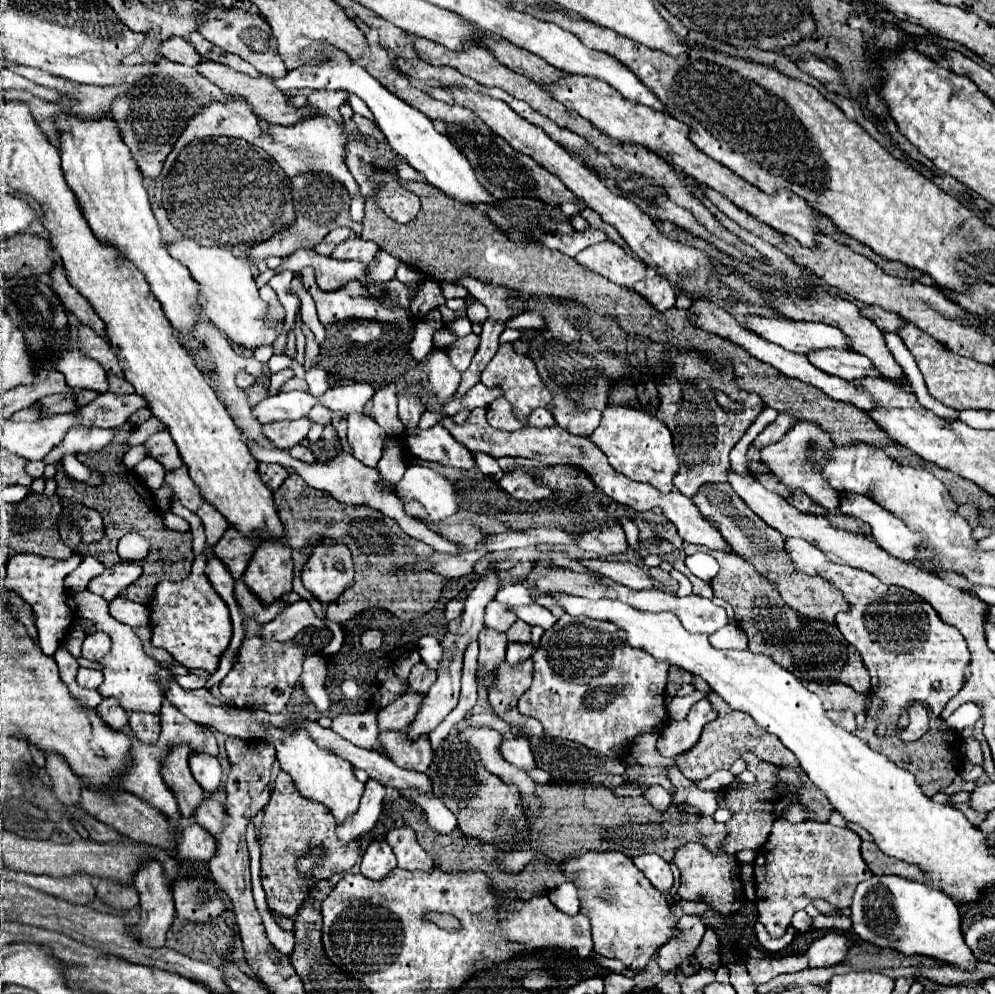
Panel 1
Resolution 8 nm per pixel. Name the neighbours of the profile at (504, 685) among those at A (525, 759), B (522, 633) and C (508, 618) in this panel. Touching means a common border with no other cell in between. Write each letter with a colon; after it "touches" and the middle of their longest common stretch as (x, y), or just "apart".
A: touches (522, 736)
B: apart
C: apart

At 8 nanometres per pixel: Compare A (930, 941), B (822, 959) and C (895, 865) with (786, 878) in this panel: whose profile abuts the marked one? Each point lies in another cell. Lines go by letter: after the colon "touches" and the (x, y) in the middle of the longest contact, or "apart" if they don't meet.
A: touches (855, 888)
B: apart
C: touches (863, 859)

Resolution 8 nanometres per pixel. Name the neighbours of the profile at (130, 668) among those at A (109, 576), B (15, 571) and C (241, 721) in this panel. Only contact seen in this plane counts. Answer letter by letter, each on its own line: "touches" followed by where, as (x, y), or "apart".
A: touches (98, 595)
B: touches (69, 606)
C: touches (165, 688)

